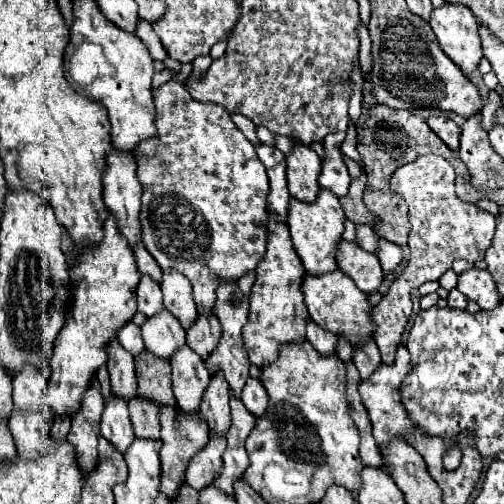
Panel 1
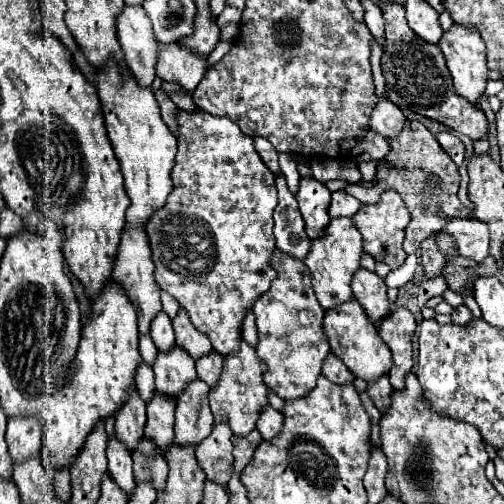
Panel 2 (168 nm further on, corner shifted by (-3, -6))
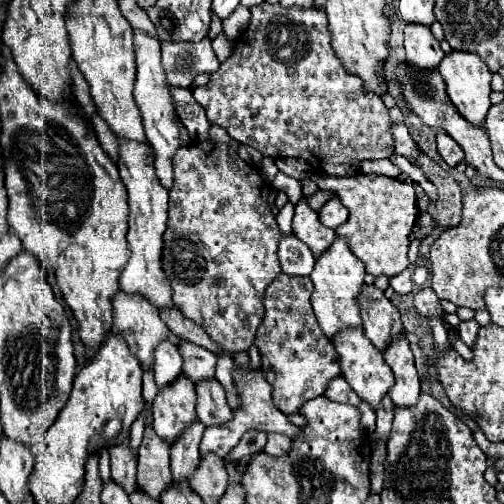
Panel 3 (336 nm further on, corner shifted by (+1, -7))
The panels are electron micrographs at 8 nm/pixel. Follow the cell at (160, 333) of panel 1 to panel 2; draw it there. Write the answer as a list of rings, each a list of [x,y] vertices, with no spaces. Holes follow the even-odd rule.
[[[171,347],[171,351],[159,351],[153,363],[155,371],[155,389],[161,395],[177,397],[187,383],[191,383],[195,373],[195,361],[181,347]]]

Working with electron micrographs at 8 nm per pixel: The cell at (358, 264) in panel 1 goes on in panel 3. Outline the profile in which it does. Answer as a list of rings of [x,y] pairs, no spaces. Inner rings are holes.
[[[363,286],[359,306],[365,336],[373,342],[377,350],[383,352],[387,344],[391,344],[395,336],[401,336],[403,332],[399,310],[375,286]]]

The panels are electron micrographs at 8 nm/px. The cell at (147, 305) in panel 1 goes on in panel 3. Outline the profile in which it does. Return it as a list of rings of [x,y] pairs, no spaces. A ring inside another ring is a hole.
[[[163,342],[159,348],[155,348],[155,364],[153,364],[153,374],[155,374],[155,384],[159,390],[167,388],[173,380],[181,376],[181,354],[175,344]]]

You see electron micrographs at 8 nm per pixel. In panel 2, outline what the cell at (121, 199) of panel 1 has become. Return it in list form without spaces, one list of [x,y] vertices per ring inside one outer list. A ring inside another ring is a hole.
[[[125,225],[121,233],[121,243],[117,249],[117,259],[115,259],[115,269],[113,269],[113,279],[121,283],[129,295],[129,299],[137,307],[139,315],[139,333],[149,331],[149,323],[153,317],[161,311],[161,301],[159,301],[159,285],[153,279],[153,259],[151,259],[151,249],[149,249],[149,237],[145,233],[143,225]]]

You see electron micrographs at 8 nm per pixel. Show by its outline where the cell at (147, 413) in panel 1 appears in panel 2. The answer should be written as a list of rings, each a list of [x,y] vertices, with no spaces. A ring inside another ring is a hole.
[[[147,437],[139,441],[139,451],[133,451],[133,471],[135,479],[149,479],[157,491],[165,487],[167,479],[167,461],[163,453],[159,453],[159,447],[151,443]]]

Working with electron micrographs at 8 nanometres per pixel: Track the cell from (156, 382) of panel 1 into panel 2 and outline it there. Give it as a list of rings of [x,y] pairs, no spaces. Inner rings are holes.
[[[155,395],[147,403],[147,423],[145,423],[145,435],[157,443],[161,451],[165,451],[173,443],[173,411],[175,403],[171,399],[163,399],[161,395]]]

